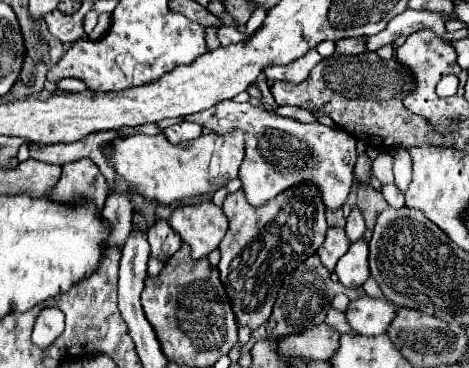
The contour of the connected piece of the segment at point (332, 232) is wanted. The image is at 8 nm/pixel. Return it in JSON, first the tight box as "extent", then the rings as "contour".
{"extent":[319,227,351,271],"contour":[[[329,227],[327,229],[327,237],[325,237],[325,243],[319,247],[319,257],[323,261],[323,265],[333,271],[335,269],[335,263],[339,261],[339,257],[343,257],[349,249],[351,241],[345,233],[345,229],[339,229],[339,227]]]}

